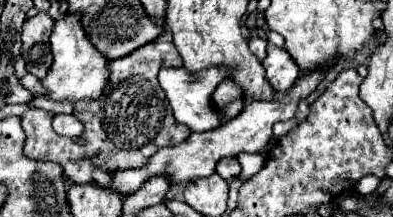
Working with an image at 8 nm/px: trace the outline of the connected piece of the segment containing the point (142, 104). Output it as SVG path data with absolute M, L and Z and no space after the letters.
M166 30L158 42L134 50L130 58L118 58L110 64L110 80L106 90L98 100L76 102L76 118L84 124L84 146L74 144L70 138L56 136L50 112L40 108L30 108L22 114L22 126L26 132L24 152L34 160L50 160L64 168L64 176L72 182L90 182L92 170L102 168L106 172L142 168L148 164L150 156L162 146L180 144L190 136L190 128L178 124L172 116L170 104L162 94L158 84L158 72L162 68L182 68L182 58L174 50L170 32Z

